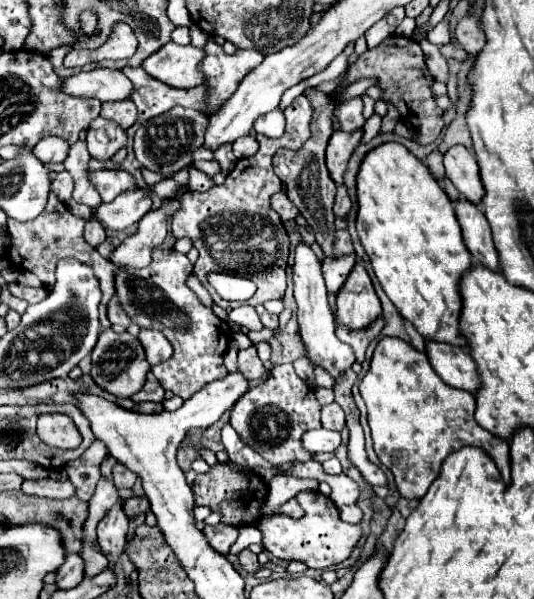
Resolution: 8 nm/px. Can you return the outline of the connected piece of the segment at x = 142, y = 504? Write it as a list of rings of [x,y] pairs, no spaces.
[[[145,496],[125,500],[123,504],[125,504],[125,506],[123,506],[123,510],[125,510],[125,514],[127,514],[129,518],[131,518],[131,516],[135,516],[135,514],[141,514],[141,512],[147,512],[147,510],[149,510],[149,502],[147,502],[147,498],[145,498]]]

